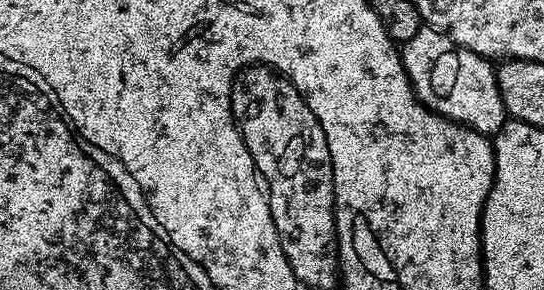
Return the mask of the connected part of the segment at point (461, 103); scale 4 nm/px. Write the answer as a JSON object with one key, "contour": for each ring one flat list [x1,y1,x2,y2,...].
{"contour":[[422,26,411,41,403,44,401,60,418,100,436,115,461,123,486,137,496,136,507,121,494,64,451,41,442,31]]}

